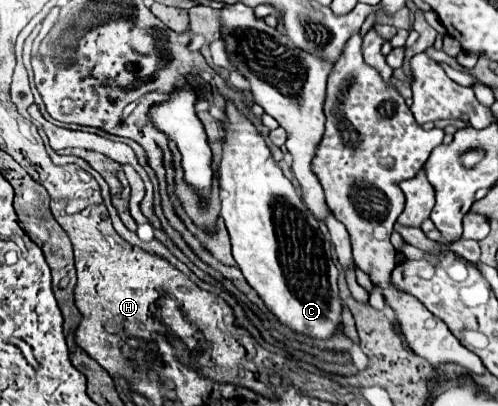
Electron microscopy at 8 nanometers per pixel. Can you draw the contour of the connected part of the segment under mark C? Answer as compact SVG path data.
M226 101L226 133L222 137L222 159L218 163L216 177L222 191L220 215L230 233L234 261L246 277L248 285L262 297L262 301L282 325L316 339L332 337L342 323L342 305L336 285L338 269L332 263L330 245L322 239L318 219L308 211L308 207L296 195L292 183L284 177L282 169L272 159L272 153L256 125L246 115L242 115L232 101Z

